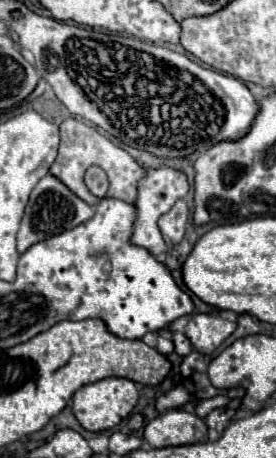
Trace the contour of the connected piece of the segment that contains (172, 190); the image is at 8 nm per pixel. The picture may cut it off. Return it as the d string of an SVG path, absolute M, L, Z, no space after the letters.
M171 168L149 170L147 176L139 182L139 196L137 196L137 202L135 202L137 222L135 222L135 230L133 230L133 236L131 236L131 244L147 248L153 256L163 256L167 252L167 244L163 242L157 220L187 192L189 192L189 184L187 184L187 178L185 178L183 172L177 172L177 170L171 170Z

